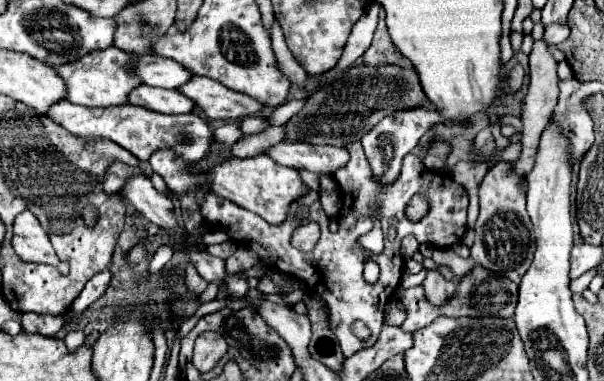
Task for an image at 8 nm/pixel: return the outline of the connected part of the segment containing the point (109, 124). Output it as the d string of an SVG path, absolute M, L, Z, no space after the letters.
M60 100L52 104L52 108L48 108L46 116L52 118L56 124L64 126L68 132L72 132L78 138L112 140L120 144L122 148L130 150L140 160L148 160L154 150L162 146L170 146L182 158L190 162L198 162L208 152L208 146L212 142L212 128L208 126L204 118L192 112L170 116L170 114L160 114L160 112L152 112L142 106L130 106L130 104L124 104L120 108L84 108L68 100Z

